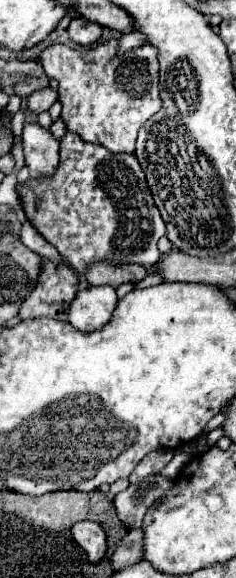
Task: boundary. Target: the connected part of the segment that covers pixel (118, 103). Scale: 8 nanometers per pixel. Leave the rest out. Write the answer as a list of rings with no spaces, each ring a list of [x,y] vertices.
[[[118,38],[100,42],[86,50],[74,50],[66,44],[50,44],[42,52],[46,76],[58,82],[62,120],[66,128],[84,142],[108,148],[110,152],[134,154],[136,136],[142,124],[162,108],[158,88],[158,50],[144,44],[118,54]]]

